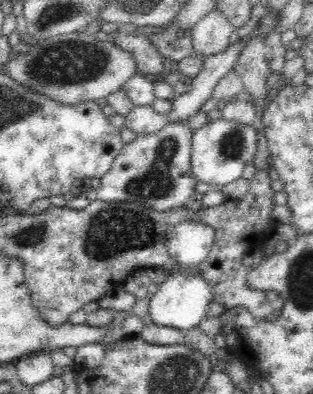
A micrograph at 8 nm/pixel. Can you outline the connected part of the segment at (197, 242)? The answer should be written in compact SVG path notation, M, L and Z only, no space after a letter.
M200 221L178 223L167 230L167 252L178 263L176 270L169 271L166 281L150 296L149 315L153 324L168 326L184 332L198 327L207 317L207 310L214 302L214 291L208 280L202 277L199 266L207 259L214 240L214 230Z

